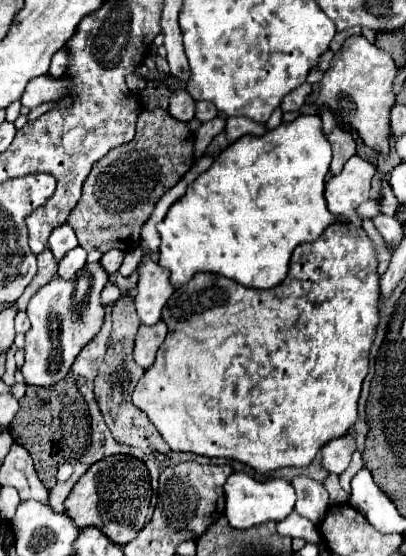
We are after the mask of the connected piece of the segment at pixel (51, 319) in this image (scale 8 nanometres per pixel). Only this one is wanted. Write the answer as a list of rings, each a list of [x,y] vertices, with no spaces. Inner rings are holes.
[[[86,264],[74,278],[62,280],[52,278],[42,286],[28,304],[28,318],[32,322],[26,332],[26,362],[22,366],[24,380],[32,386],[50,388],[60,382],[72,368],[76,356],[82,348],[100,332],[104,322],[104,306],[100,302],[100,292],[108,282],[108,274],[102,264]],[[78,282],[88,282],[86,288],[76,288]]]

